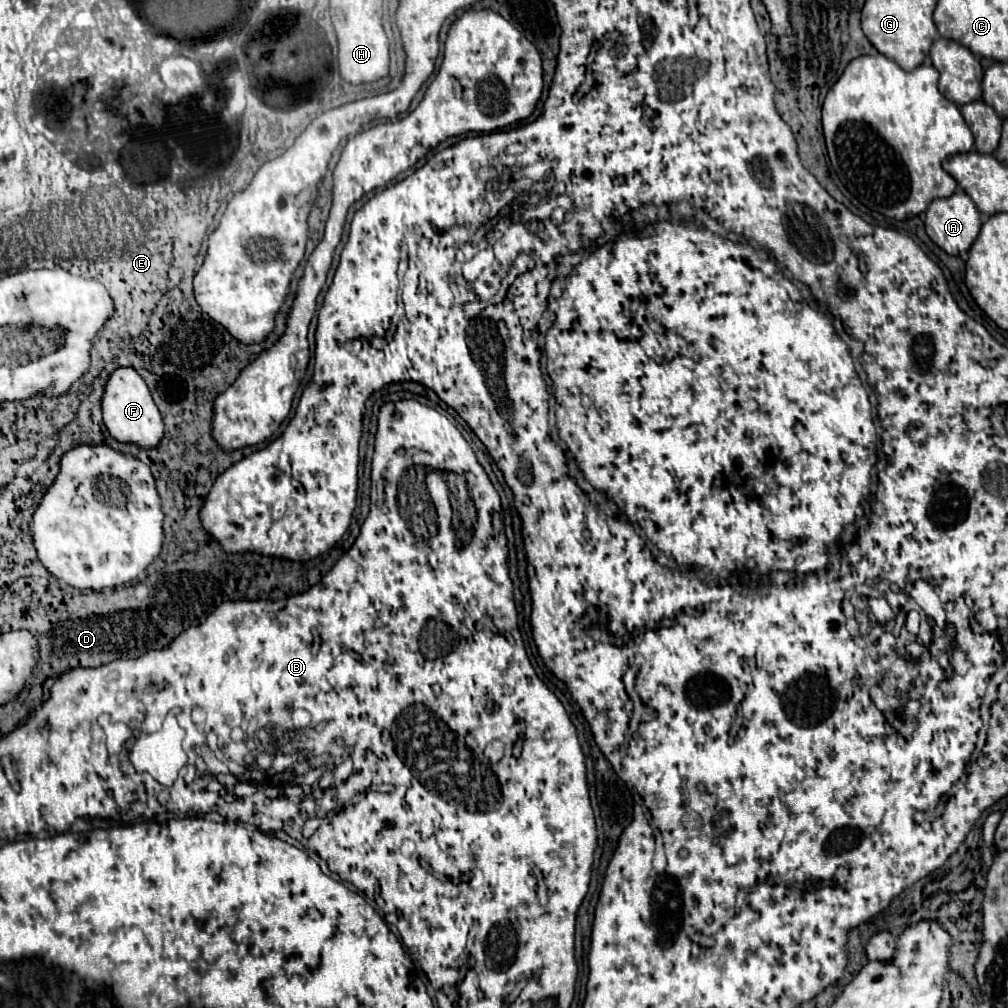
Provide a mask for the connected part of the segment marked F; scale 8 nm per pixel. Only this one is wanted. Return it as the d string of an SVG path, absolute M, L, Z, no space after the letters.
M131 367L117 369L107 381L101 403L103 403L103 423L113 439L117 439L119 443L133 443L145 451L157 449L161 445L161 439L163 439L161 411L157 409L149 393L149 387L145 385L145 381L139 377L135 369Z

